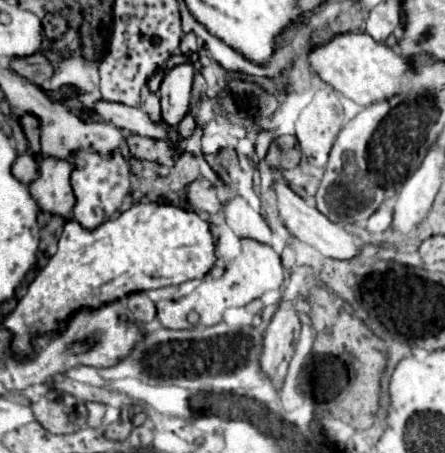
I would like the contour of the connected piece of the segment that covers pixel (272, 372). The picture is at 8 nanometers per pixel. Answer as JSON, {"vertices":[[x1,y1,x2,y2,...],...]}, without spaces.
{"vertices":[[292,302,282,304,282,308,274,314,272,322,266,328,260,354,260,370,274,382,276,388,282,386,282,378,288,370,298,336,300,320,292,310]]}

